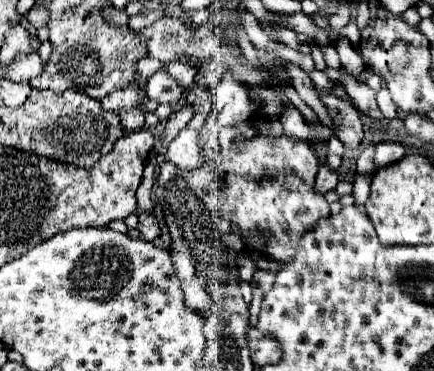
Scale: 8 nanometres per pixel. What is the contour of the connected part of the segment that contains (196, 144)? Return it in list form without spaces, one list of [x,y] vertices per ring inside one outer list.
[[[195,114],[185,128],[171,140],[165,158],[179,168],[191,168],[201,160],[201,126],[205,122],[205,114]]]

